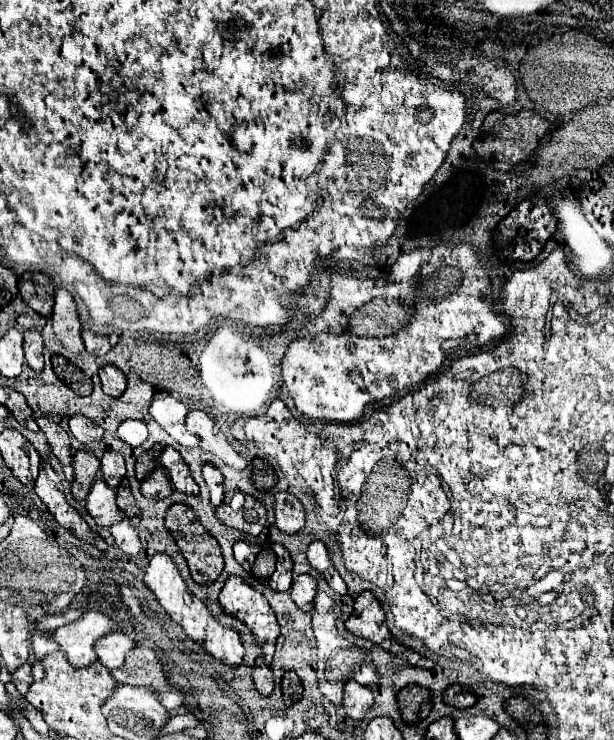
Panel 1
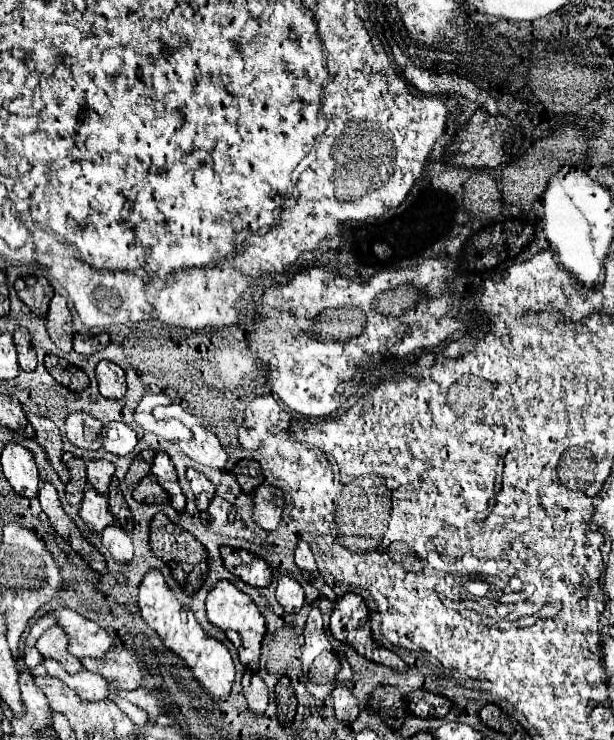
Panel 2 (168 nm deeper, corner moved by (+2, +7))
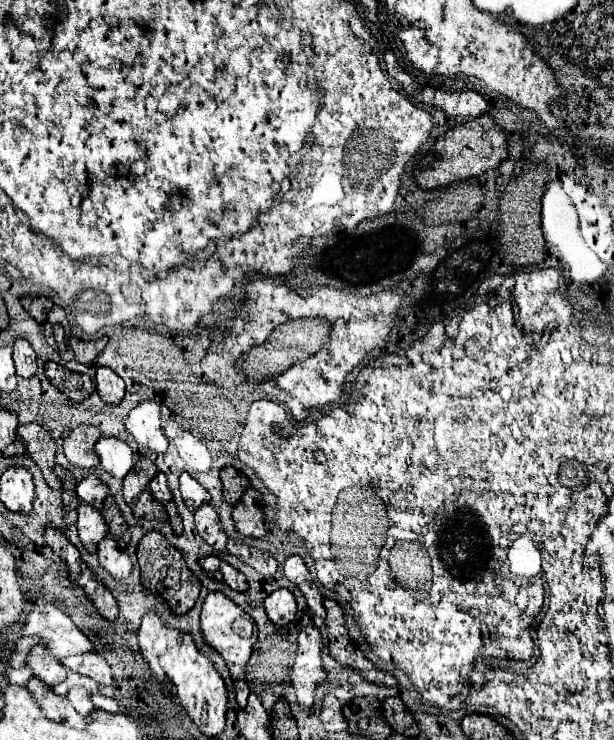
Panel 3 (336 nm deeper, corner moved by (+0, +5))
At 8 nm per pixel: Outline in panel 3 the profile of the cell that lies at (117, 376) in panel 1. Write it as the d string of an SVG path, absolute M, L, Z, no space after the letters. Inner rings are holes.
M103 366L103 368L97 370L97 374L95 374L95 386L97 386L97 394L107 404L119 404L123 400L125 382L111 368Z

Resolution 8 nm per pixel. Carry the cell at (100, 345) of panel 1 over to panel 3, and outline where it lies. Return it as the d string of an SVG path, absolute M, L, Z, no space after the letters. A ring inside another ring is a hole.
M69 338L69 346L73 350L73 356L77 362L83 362L83 364L89 364L93 362L99 352L105 348L107 344L107 338L99 338L95 342L85 342L85 340L79 340L79 338Z

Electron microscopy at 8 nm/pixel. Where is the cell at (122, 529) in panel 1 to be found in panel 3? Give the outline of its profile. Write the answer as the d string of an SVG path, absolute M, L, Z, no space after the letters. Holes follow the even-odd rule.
M103 538L97 548L97 558L99 564L115 578L115 580L125 580L131 574L131 560L129 556L117 548L113 538Z

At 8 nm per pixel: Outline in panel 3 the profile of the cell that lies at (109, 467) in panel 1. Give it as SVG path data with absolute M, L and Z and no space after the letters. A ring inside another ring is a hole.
M89 474L77 486L77 496L79 496L81 502L85 502L85 504L93 506L95 510L99 510L103 500L105 500L105 496L107 496L107 486L101 484L93 474Z

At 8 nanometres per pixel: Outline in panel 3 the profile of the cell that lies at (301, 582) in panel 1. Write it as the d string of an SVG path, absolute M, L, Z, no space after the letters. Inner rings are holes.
M285 588L271 592L263 600L263 608L267 612L267 618L277 626L287 626L289 622L293 622L295 614L297 614L297 602L295 602L293 594Z

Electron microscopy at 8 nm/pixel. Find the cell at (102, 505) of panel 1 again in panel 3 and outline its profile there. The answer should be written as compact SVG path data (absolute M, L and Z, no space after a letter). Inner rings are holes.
M85 504L77 506L77 514L79 514L79 520L77 520L79 540L89 552L95 552L97 544L107 536L107 526L103 522L103 516L95 508Z

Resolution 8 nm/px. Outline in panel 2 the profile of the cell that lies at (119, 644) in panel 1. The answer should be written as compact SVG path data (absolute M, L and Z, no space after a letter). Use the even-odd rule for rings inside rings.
M55 610L57 624L69 634L69 652L77 658L95 658L105 656L113 648L115 638L101 628L97 622L73 612L73 610Z

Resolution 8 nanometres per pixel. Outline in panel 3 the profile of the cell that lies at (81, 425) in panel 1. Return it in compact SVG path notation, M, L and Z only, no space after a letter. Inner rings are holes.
M77 426L63 442L65 458L77 468L93 468L97 464L97 456L93 452L95 442L101 438L99 428L95 426Z

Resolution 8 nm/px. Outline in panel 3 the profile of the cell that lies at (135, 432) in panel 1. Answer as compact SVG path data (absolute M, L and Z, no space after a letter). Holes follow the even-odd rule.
M99 438L99 442L95 444L95 454L99 458L99 468L119 480L125 478L133 468L131 448L117 438Z

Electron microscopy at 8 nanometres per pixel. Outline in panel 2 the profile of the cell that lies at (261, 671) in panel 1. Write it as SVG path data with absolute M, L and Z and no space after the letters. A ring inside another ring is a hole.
M245 672L243 676L243 694L249 702L249 708L255 714L263 714L267 708L267 686L257 672Z

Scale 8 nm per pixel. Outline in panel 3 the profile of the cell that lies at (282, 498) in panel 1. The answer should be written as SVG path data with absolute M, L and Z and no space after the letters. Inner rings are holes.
M247 488L243 496L239 498L237 506L233 508L233 522L239 534L263 538L265 526L263 526L263 512L259 506L259 492L253 488Z

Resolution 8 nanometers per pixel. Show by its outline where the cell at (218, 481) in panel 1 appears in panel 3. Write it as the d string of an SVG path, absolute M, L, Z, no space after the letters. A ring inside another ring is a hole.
M183 472L179 476L179 490L181 490L181 498L189 510L197 510L199 506L207 504L211 498L209 492L195 478L191 478L187 472Z

